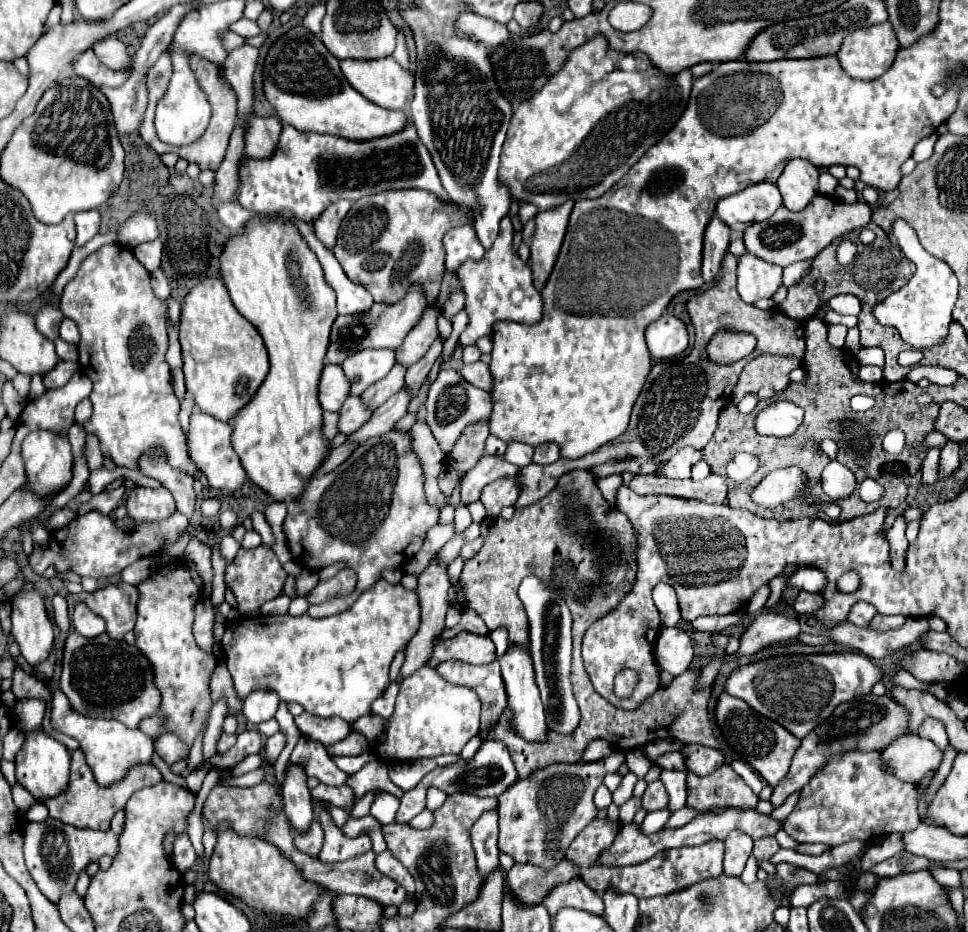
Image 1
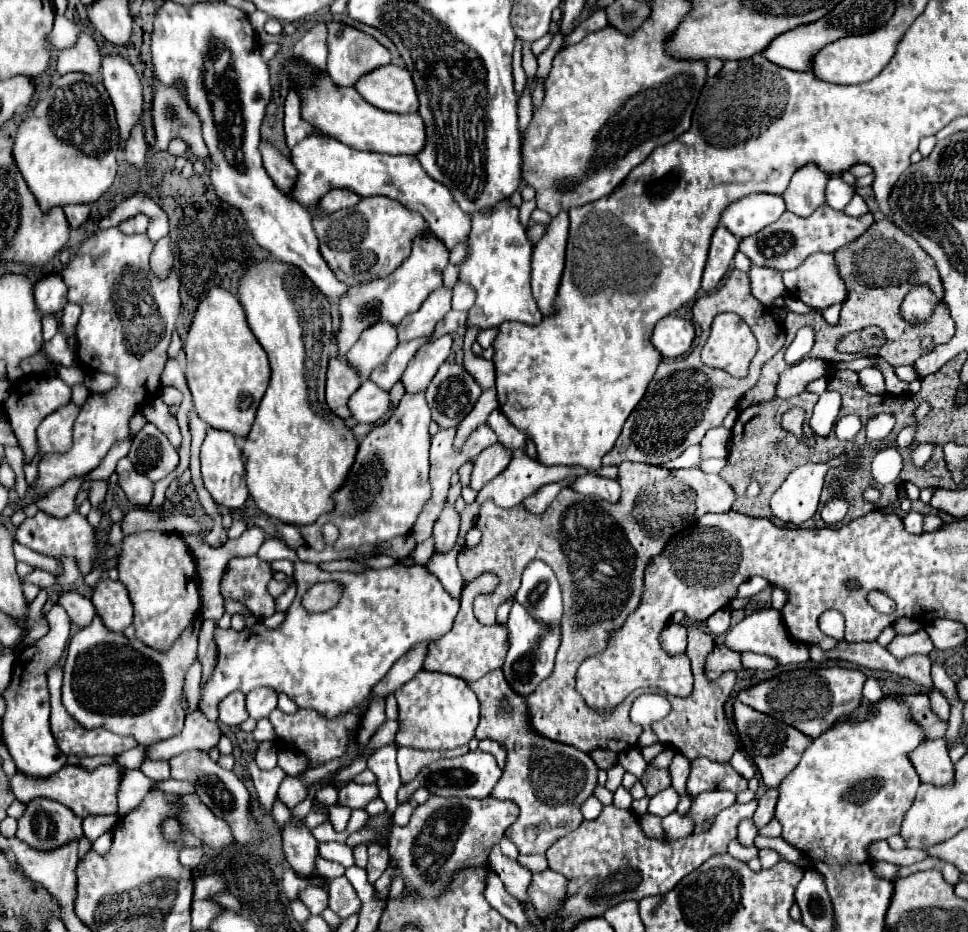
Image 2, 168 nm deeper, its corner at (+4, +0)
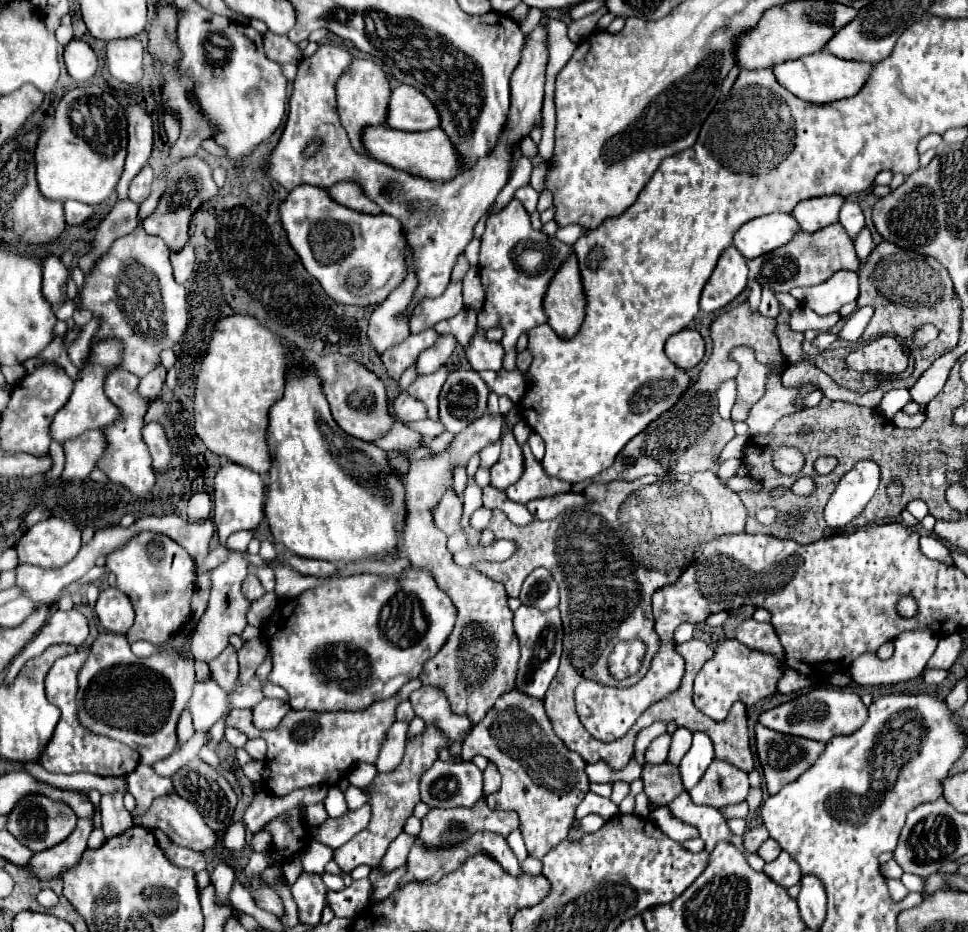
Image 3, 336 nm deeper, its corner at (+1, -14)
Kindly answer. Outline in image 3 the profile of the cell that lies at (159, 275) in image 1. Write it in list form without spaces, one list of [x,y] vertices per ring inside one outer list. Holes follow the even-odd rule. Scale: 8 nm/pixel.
[[[187,244],[179,252],[171,252],[171,264],[173,264],[175,280],[179,284],[183,284],[191,276],[193,268],[195,268],[195,250],[193,250],[193,246]]]

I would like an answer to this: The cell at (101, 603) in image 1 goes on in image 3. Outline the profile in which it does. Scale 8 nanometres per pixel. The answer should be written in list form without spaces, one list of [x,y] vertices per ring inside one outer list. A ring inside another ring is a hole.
[[[107,588],[99,594],[95,612],[103,628],[113,634],[127,634],[135,620],[135,612],[129,598],[117,588]]]

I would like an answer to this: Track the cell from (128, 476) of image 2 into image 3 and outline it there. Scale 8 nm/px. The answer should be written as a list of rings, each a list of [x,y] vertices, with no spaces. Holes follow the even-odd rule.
[[[113,370],[111,374],[107,374],[105,378],[105,394],[109,400],[115,402],[115,406],[121,408],[121,418],[113,424],[107,426],[103,432],[107,436],[107,452],[101,458],[101,462],[97,464],[97,468],[101,468],[113,482],[117,482],[119,486],[127,488],[133,496],[143,498],[145,494],[149,494],[155,486],[155,474],[151,470],[151,456],[149,450],[141,438],[141,428],[143,428],[143,416],[149,408],[149,400],[141,398],[135,390],[137,390],[139,378],[129,374],[129,372],[121,372],[121,370]]]

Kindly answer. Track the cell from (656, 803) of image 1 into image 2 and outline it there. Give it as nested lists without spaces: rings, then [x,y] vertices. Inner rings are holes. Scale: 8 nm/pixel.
[[[648,764],[648,768],[644,770],[640,782],[646,788],[646,794],[652,798],[654,794],[658,794],[660,790],[670,786],[670,772],[668,772],[668,768],[662,770],[662,768],[656,768],[656,766]]]

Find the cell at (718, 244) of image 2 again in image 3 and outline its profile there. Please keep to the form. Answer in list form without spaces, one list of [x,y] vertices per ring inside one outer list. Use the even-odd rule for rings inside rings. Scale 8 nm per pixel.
[[[729,246],[721,254],[711,278],[703,288],[701,310],[715,312],[727,306],[733,298],[737,298],[747,288],[747,282],[749,282],[747,274],[749,274],[747,260],[739,254],[737,248]]]

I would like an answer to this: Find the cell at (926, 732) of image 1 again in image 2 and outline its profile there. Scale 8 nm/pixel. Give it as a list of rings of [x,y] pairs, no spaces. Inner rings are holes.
[[[930,690],[930,702],[932,702],[932,710],[934,714],[938,714],[942,720],[946,720],[950,716],[950,704],[946,700],[946,696],[940,690]]]

